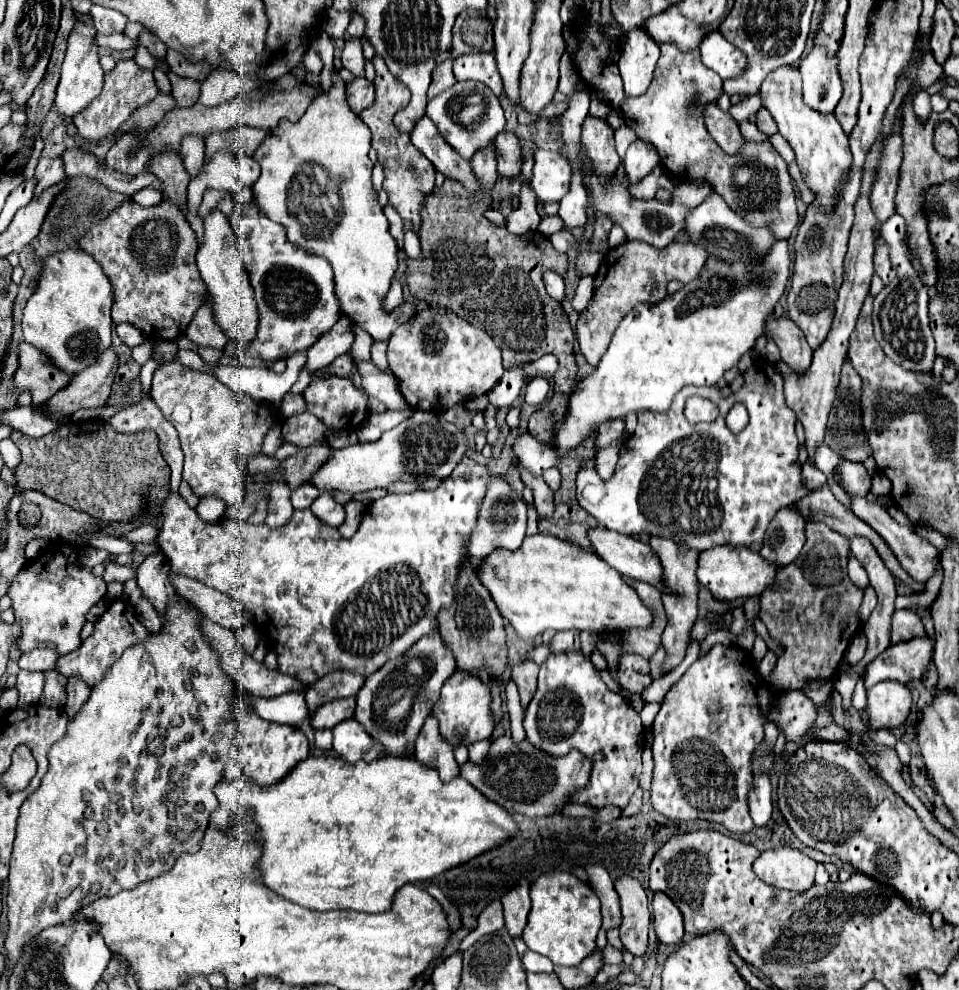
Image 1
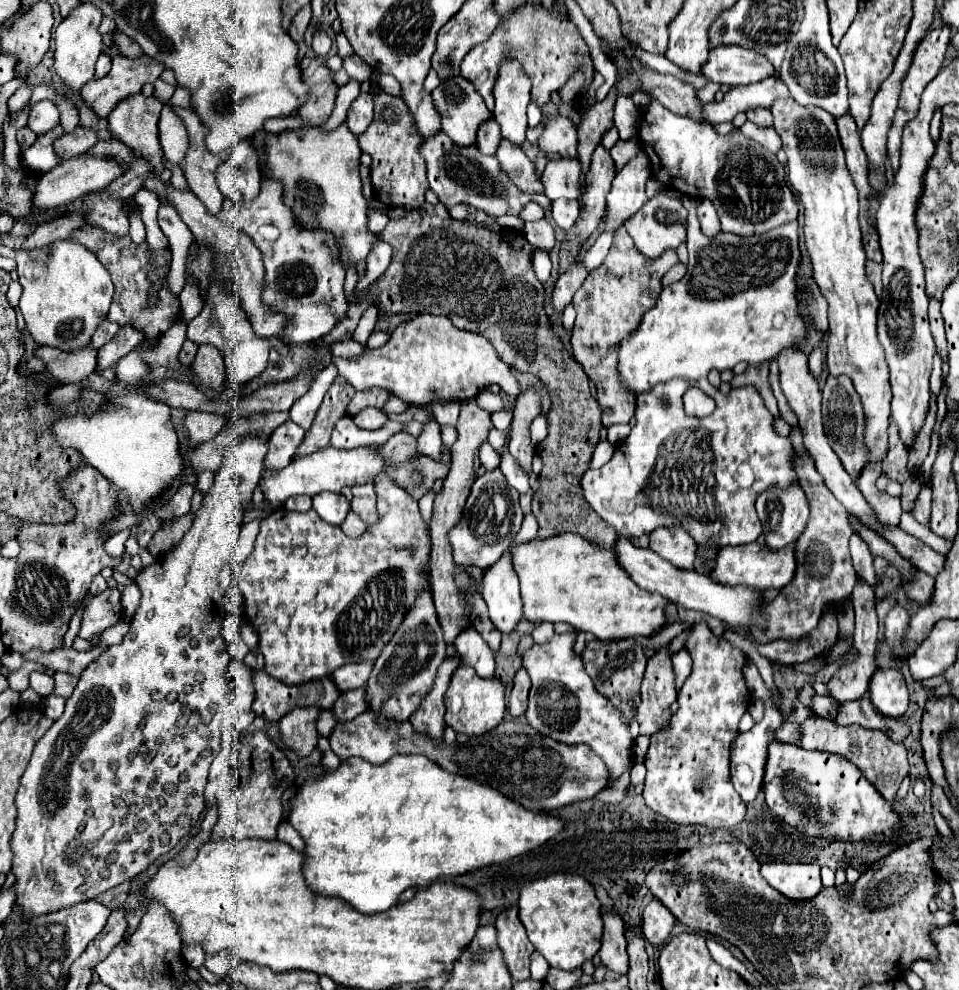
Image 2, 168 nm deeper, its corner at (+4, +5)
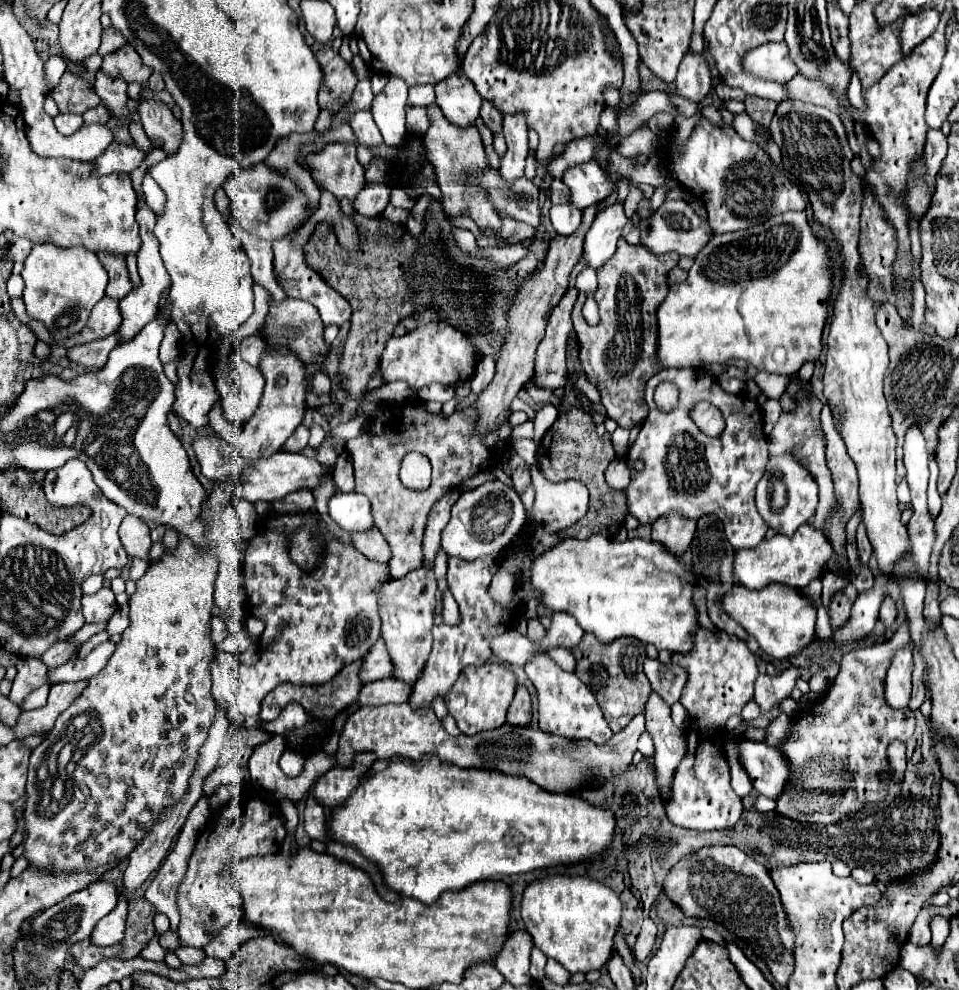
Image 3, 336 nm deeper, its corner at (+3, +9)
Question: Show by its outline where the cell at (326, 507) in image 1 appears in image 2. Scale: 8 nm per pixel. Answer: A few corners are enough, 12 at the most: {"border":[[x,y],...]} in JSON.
{"border":[[320,493],[314,511],[342,525],[350,503],[342,493]]}

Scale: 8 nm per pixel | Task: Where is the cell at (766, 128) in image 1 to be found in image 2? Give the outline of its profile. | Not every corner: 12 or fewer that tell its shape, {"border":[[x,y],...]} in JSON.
{"border":[[756,107],[748,111],[748,121],[772,125],[770,109]]}

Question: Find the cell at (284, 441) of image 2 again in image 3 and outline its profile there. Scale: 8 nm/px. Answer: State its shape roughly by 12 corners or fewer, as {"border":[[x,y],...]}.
{"border":[[301,425],[285,443],[285,451],[299,453],[307,447],[309,427]]}

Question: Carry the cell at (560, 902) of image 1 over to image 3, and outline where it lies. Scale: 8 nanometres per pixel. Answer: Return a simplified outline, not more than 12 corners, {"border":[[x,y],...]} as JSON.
{"border":[[533,881],[521,917],[569,973],[615,951],[623,903],[603,883]]}

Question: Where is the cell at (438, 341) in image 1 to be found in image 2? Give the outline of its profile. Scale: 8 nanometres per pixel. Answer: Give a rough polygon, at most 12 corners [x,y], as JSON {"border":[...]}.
{"border":[[440,315],[400,323],[358,361],[332,357],[356,391],[408,405],[520,395],[478,333]]}

